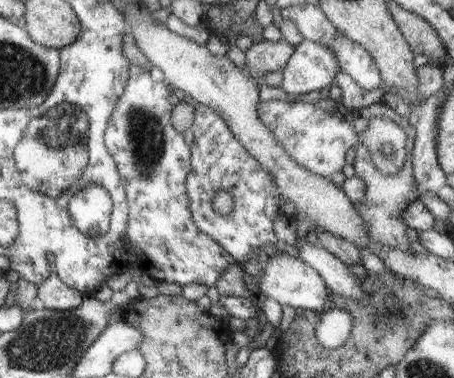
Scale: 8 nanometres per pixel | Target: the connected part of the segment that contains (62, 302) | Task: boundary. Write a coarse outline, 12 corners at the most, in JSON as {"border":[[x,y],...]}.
{"border":[[53,275],[38,286],[45,309],[69,311],[85,298]]}

